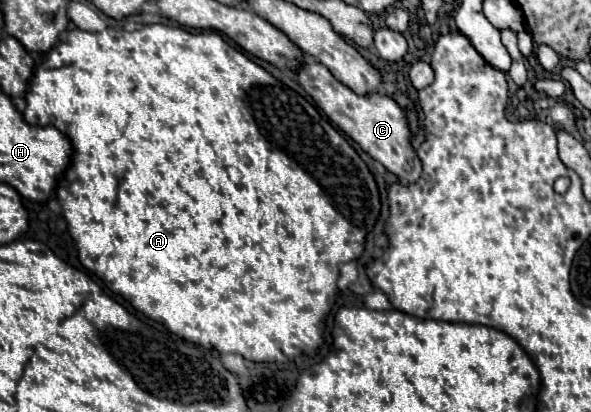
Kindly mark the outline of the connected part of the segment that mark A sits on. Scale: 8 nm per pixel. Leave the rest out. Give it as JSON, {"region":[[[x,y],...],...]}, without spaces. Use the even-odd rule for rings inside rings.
{"region":[[[149,24],[133,32],[115,28],[103,32],[73,28],[63,32],[29,78],[25,102],[23,120],[27,124],[53,126],[71,140],[73,156],[57,184],[57,202],[75,240],[79,262],[97,274],[111,292],[121,294],[137,312],[163,324],[179,338],[219,354],[235,352],[251,362],[285,362],[301,352],[315,354],[319,350],[323,322],[337,294],[339,266],[361,256],[365,236],[373,230],[381,204],[365,162],[301,94],[251,62],[217,32],[191,34],[175,26]]]}

